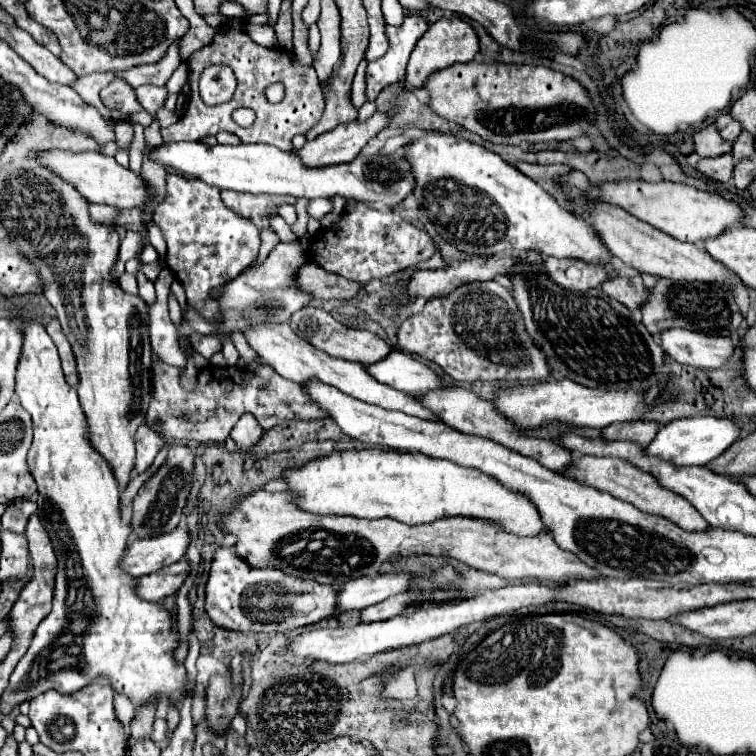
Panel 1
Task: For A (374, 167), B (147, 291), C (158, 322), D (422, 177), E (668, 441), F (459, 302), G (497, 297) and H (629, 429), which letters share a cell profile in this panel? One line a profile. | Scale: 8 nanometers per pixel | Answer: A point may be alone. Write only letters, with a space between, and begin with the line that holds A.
A
B
C
D
E
F G
H

